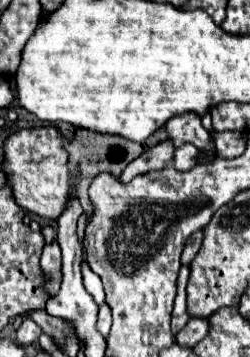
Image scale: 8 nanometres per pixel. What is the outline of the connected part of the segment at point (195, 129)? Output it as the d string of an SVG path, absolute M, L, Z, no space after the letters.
M183 114L181 118L173 118L173 122L169 122L169 126L165 126L165 130L177 148L183 146L185 142L191 142L199 150L217 152L211 134L203 128L201 118L197 118L195 114Z

